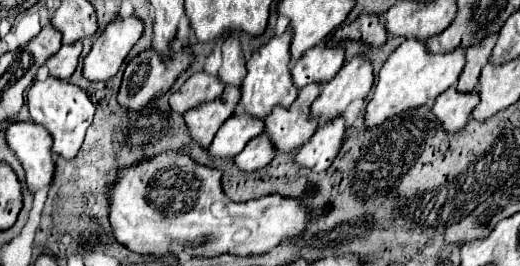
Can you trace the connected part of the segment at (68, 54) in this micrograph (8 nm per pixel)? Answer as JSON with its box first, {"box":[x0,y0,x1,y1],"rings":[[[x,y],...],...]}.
{"box":[46,43,82,81],"rings":[[[74,43],[72,47],[62,47],[50,61],[46,61],[50,75],[56,79],[62,79],[62,81],[70,79],[78,65],[80,51],[82,51],[82,43]]]}

